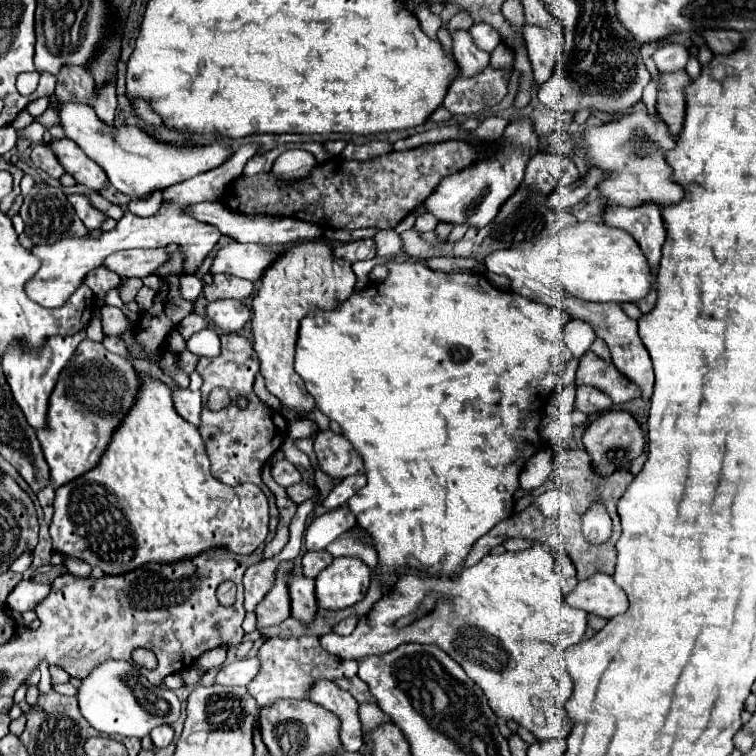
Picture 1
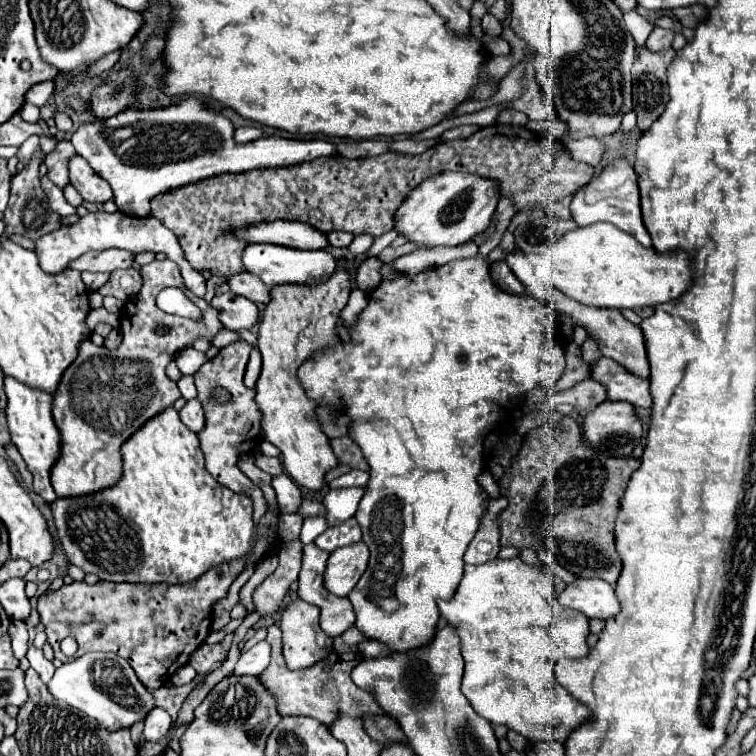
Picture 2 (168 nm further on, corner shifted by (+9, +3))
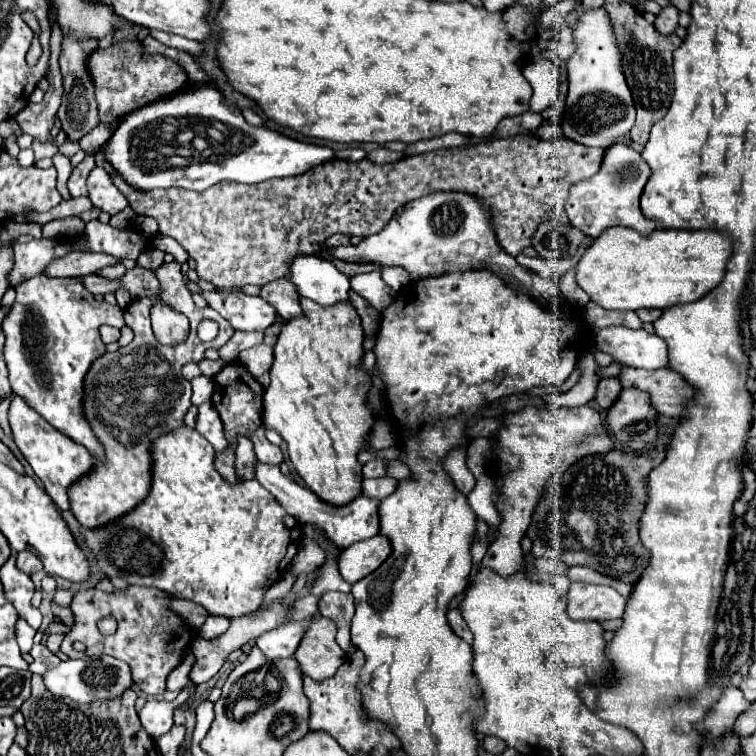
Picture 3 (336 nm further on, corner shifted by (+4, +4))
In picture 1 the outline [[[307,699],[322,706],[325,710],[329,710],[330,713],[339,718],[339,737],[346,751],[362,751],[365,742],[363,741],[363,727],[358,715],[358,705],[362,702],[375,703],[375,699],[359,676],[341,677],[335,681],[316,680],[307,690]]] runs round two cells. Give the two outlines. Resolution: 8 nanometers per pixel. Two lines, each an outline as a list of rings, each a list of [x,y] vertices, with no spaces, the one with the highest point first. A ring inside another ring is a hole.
[[[359,676],[337,678],[335,683],[339,688],[346,690],[346,692],[350,692],[350,695],[359,703],[375,703],[375,699],[371,696],[368,686]]]
[[[316,680],[307,690],[307,699],[339,718],[339,737],[348,752],[362,751],[363,727],[358,715],[359,702],[335,681]]]

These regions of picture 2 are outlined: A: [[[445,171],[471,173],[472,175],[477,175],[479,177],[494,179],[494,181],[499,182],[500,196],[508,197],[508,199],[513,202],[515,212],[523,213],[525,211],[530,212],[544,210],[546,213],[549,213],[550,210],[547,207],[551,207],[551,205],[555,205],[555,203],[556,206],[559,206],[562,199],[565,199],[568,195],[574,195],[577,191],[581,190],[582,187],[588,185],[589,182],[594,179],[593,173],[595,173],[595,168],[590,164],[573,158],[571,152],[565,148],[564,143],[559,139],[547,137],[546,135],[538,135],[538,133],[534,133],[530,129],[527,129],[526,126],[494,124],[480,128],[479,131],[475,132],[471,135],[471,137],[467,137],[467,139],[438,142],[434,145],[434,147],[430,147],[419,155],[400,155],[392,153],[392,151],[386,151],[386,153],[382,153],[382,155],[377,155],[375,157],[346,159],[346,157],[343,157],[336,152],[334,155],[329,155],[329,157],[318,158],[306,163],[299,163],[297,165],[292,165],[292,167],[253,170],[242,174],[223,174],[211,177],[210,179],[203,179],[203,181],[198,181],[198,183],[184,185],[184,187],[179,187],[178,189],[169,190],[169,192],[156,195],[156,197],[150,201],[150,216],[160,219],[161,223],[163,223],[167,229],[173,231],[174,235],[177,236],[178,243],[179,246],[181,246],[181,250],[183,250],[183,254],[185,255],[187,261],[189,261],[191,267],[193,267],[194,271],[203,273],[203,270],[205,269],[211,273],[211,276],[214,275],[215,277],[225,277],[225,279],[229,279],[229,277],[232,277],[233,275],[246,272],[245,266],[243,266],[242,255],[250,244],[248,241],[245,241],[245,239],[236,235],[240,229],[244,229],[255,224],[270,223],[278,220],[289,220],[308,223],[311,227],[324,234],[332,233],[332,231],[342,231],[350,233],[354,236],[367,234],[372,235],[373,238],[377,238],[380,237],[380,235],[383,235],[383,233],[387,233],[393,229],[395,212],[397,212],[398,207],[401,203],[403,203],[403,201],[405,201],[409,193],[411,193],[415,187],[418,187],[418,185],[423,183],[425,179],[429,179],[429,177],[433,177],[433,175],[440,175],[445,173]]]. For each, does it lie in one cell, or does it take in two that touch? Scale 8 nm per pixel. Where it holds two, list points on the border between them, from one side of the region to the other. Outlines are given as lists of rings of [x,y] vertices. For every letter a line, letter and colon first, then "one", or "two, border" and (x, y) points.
A: one

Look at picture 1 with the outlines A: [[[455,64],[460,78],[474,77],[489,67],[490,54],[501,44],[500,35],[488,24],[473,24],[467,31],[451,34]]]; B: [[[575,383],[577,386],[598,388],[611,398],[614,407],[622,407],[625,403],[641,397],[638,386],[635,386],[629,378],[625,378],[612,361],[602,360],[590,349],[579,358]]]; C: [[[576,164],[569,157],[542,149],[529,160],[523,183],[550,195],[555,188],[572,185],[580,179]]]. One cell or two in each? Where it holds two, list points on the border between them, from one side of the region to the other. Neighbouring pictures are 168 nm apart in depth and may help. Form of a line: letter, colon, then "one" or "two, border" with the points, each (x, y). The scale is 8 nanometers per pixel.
A: two, border (467, 31), (473, 42), (489, 54)
B: one
C: one

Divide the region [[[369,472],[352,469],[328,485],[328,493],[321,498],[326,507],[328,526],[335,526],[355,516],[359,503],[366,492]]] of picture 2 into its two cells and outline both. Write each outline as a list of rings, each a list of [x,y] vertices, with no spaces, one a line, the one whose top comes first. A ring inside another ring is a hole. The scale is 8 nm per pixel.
[[[352,469],[349,473],[345,473],[337,479],[332,479],[328,485],[328,489],[348,488],[348,487],[364,487],[369,480],[369,472],[361,469]]]
[[[366,486],[331,489],[321,498],[326,507],[328,526],[335,526],[355,516],[359,503],[365,495]]]

